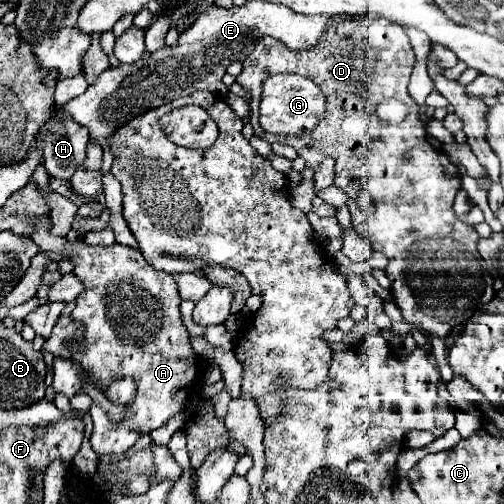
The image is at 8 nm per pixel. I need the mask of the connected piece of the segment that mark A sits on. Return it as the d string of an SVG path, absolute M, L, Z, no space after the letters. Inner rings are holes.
M33 216L33 232L29 238L45 252L59 252L67 260L73 262L73 274L83 282L85 290L77 296L77 308L73 310L73 320L81 322L85 326L85 352L73 354L73 360L79 362L91 376L91 380L99 386L107 386L113 378L125 378L131 376L137 382L137 398L133 404L129 404L129 414L123 422L113 424L109 416L103 416L103 410L99 406L91 406L89 414L95 422L95 430L91 436L91 446L97 454L123 454L129 446L135 444L135 438L143 432L151 432L165 424L173 414L177 414L187 402L191 388L201 378L201 366L199 358L193 352L193 348L187 342L187 328L181 320L179 304L181 296L177 292L177 284L171 274L159 272L153 266L147 264L147 260L141 256L137 248L113 244L113 246L87 246L81 238L75 242L69 242L67 236L55 236L51 230L51 218L49 216Z

